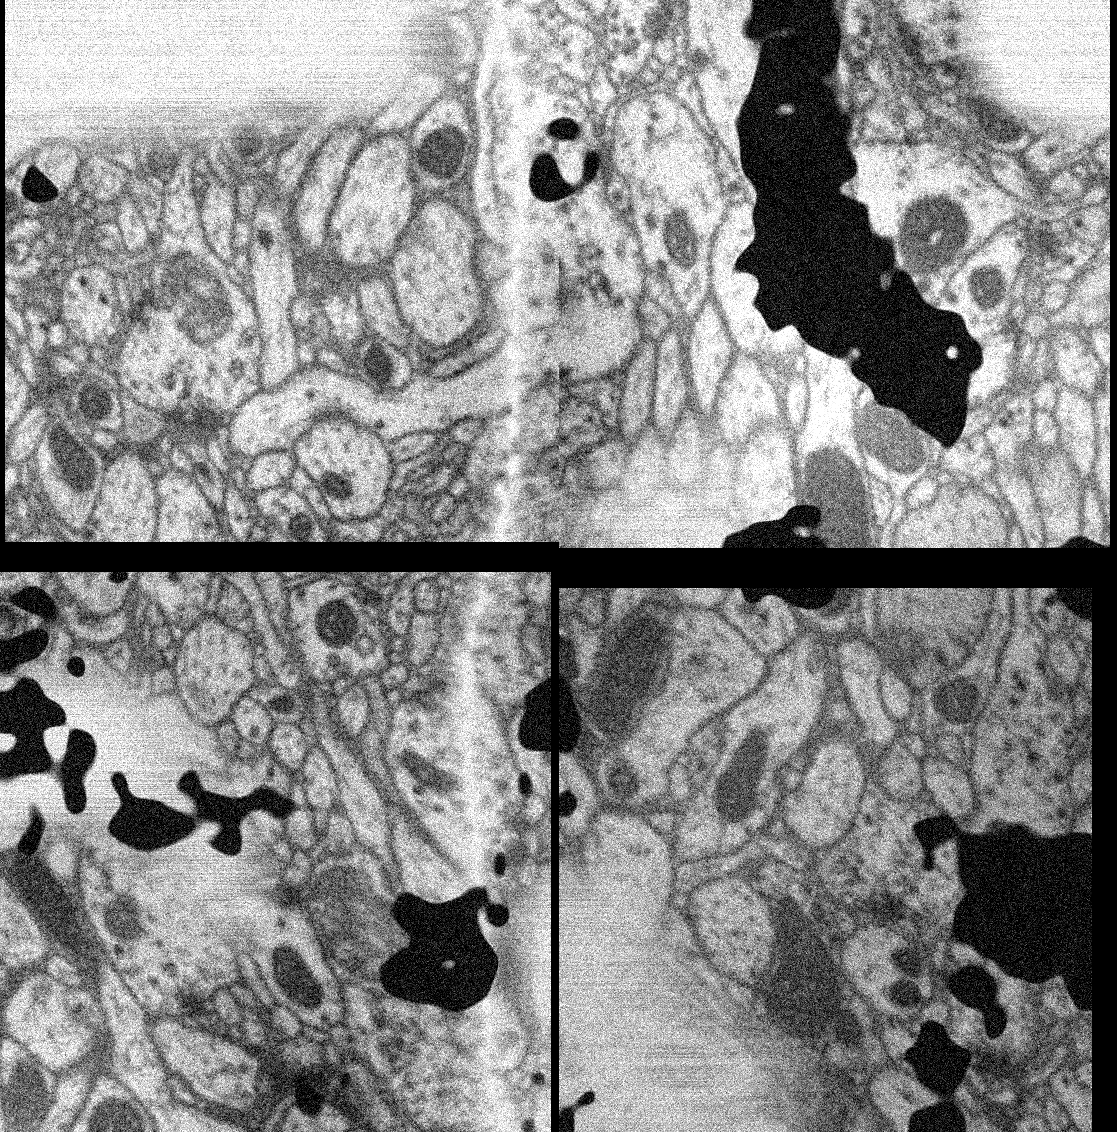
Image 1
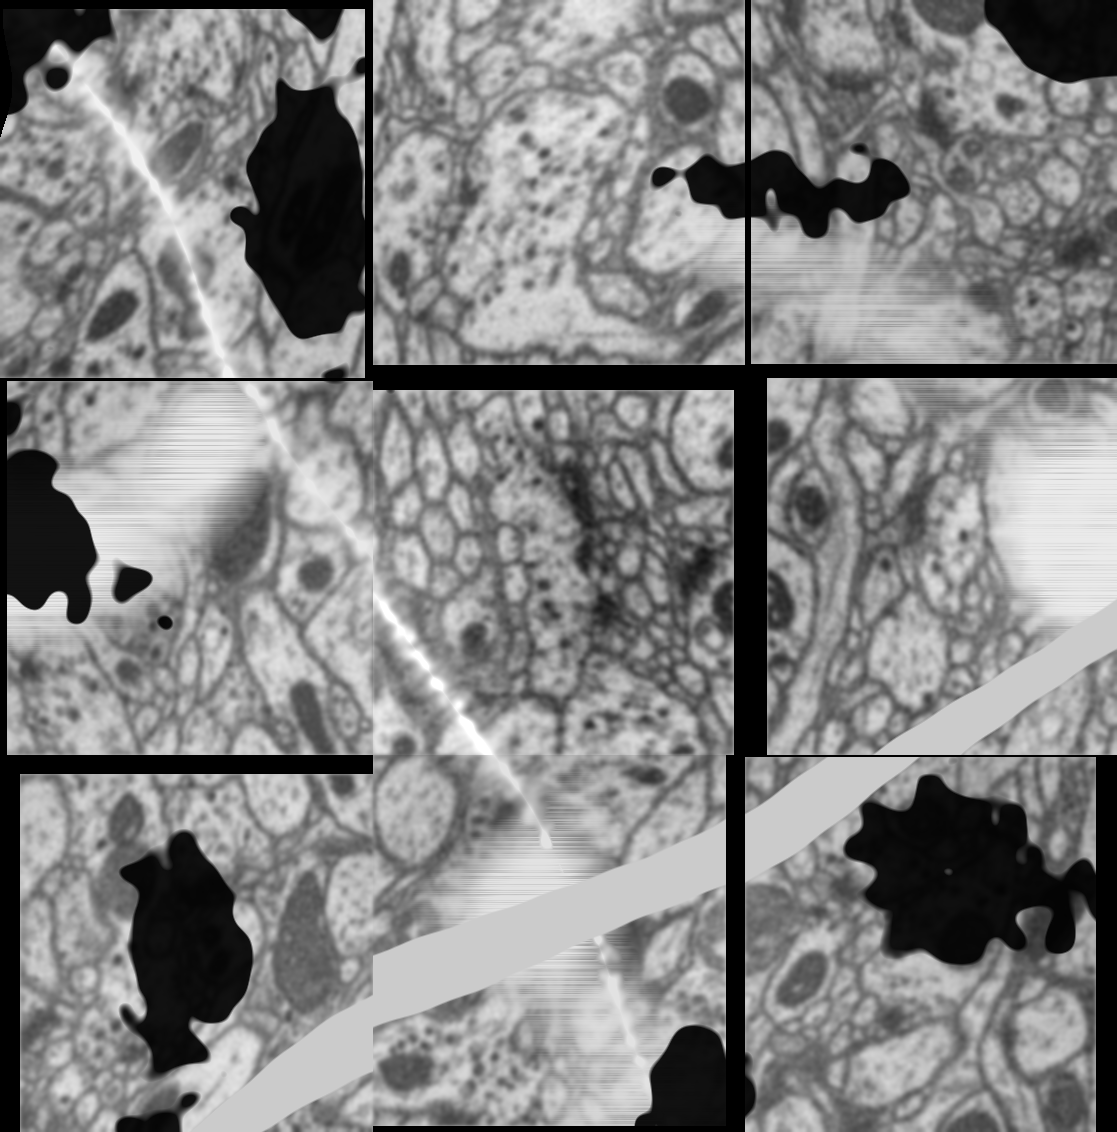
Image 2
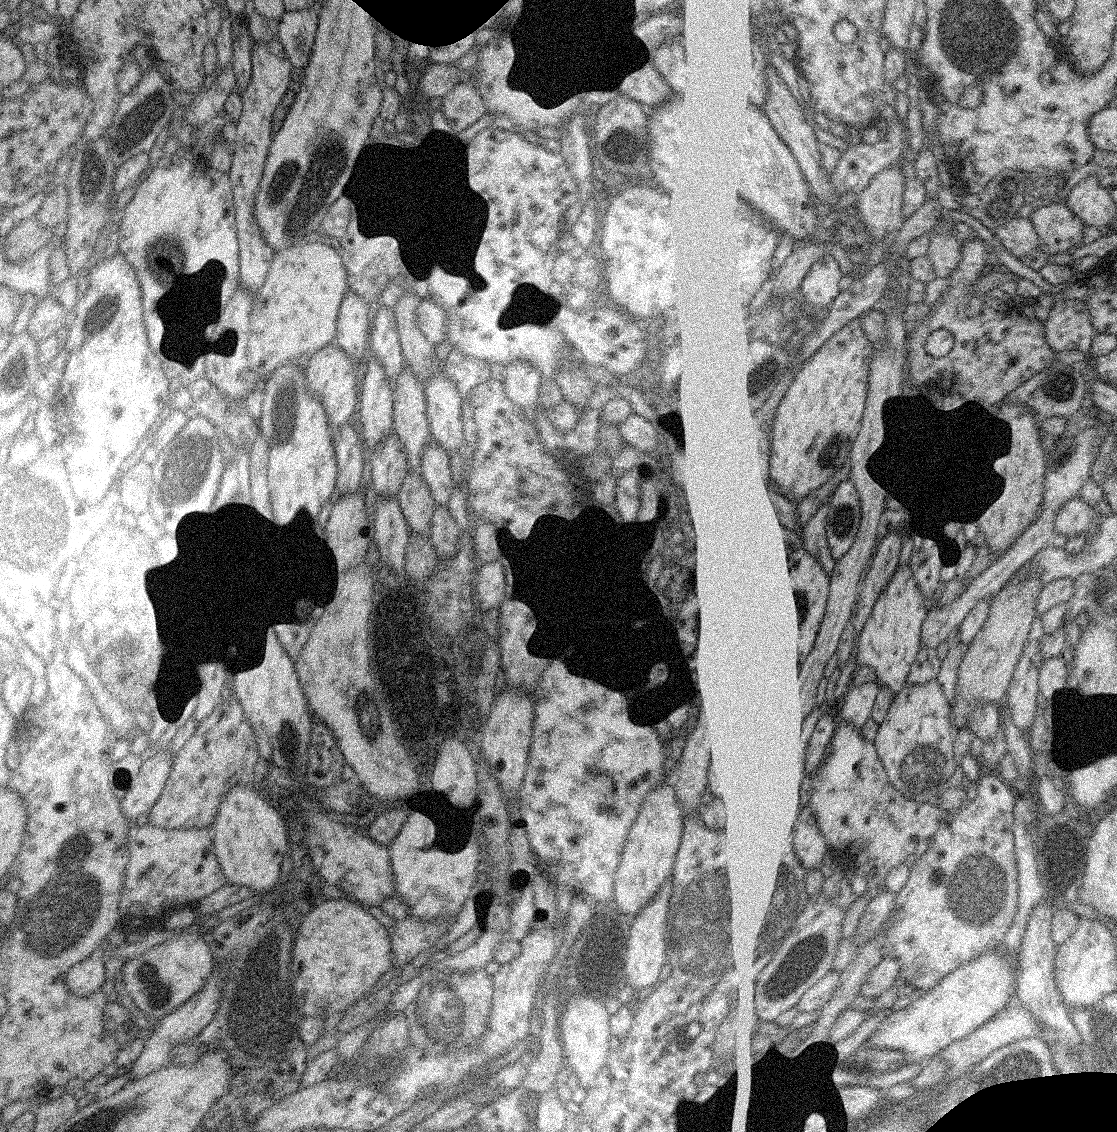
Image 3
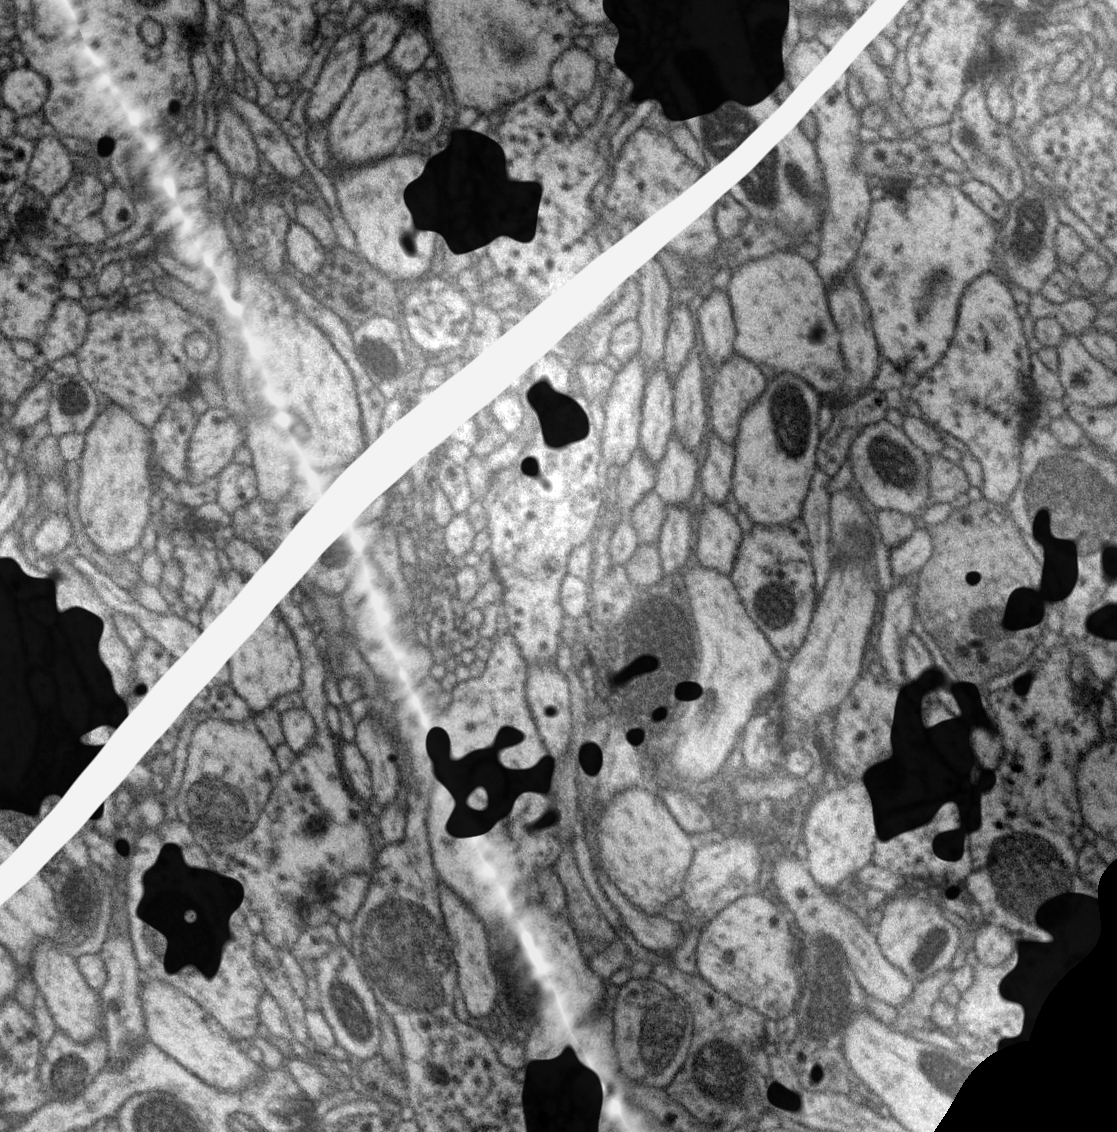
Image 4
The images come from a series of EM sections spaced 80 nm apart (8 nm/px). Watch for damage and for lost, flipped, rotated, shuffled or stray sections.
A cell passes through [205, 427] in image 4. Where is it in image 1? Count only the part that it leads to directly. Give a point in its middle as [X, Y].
[570, 311]

